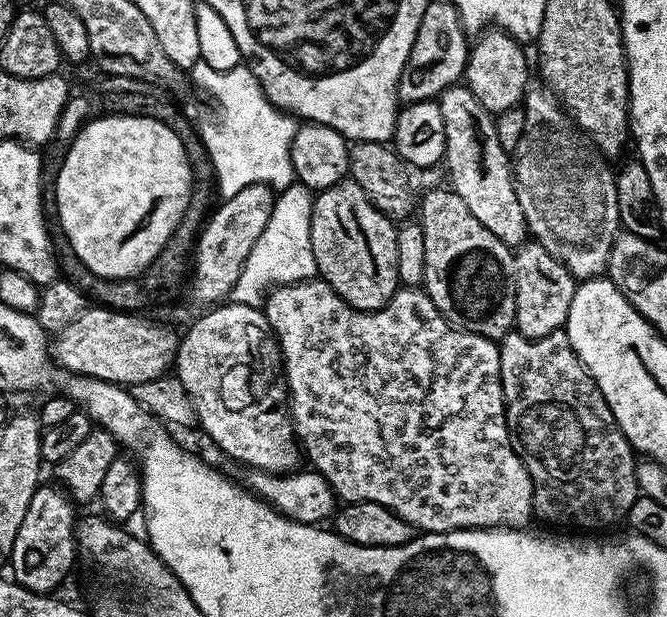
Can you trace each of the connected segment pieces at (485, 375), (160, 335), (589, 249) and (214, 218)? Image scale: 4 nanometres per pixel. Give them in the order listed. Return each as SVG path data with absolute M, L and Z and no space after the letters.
M313 278L311 280L299 280L293 284L281 284L278 288L273 288L268 293L263 305L262 311L264 316L270 322L272 331L276 334L276 342L280 346L280 358L284 362L284 382L288 385L288 407L292 413L292 426L296 430L296 439L300 441L300 447L303 455L306 457L315 471L322 474L322 478L326 478L326 482L330 482L330 486L336 491L337 497L341 501L353 504L354 502L378 502L382 506L386 506L394 514L398 514L398 518L402 518L407 524L412 525L413 529L425 532L451 532L454 528L519 528L523 529L528 519L533 519L532 511L532 479L526 470L526 466L520 461L520 456L512 448L512 439L508 433L508 419L504 413L504 391L500 385L500 346L499 343L490 338L486 338L482 334L474 334L473 332L464 332L460 328L455 328L450 321L444 317L438 310L438 306L434 306L434 302L420 286L401 286L397 288L394 298L390 298L390 302L386 307L378 309L376 312L360 312L357 308L352 308L345 300L333 290L325 280Z
M103 306L85 307L82 314L78 314L78 318L74 318L74 322L70 322L70 326L66 326L61 332L55 333L54 339L50 344L50 356L55 363L59 364L65 372L71 372L73 376L93 376L96 380L105 380L108 384L118 384L121 386L131 386L138 382L150 382L154 378L165 375L175 365L176 349L180 347L180 336L172 328L167 328L164 324L155 324L152 320L143 320L143 315L133 314L128 310L117 310L114 308L106 308Z
M546 86L539 87L529 87L522 101L526 126L522 129L522 138L518 141L512 165L518 206L522 206L531 239L564 264L577 281L600 278L608 267L610 246L617 232L621 231L614 168L608 165L611 163L604 153L577 128L576 121L564 111L564 105L557 96Z
M255 184L238 190L238 194L227 197L220 209L213 211L201 227L194 249L194 267L190 272L192 296L204 306L216 306L231 297L232 287L242 274L242 266L254 250L254 242L262 238L266 222L270 222L272 207L276 205L273 189L266 184Z

